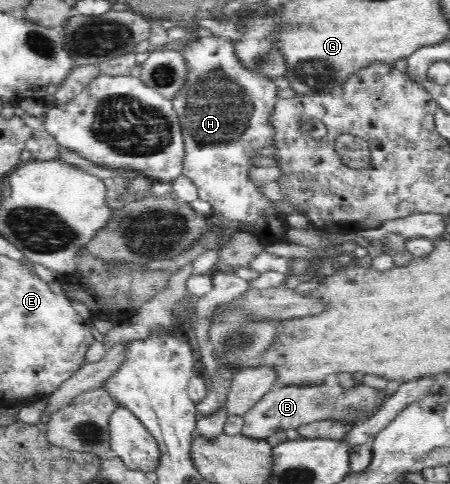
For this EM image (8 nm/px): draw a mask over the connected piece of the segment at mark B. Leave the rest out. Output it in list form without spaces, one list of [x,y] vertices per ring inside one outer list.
[[[325,382],[318,385],[278,386],[265,394],[244,414],[241,435],[263,440],[275,432],[288,428],[296,429],[317,420],[332,420],[355,425],[371,418],[381,408],[386,398],[383,392],[363,384],[344,387],[328,385]]]

